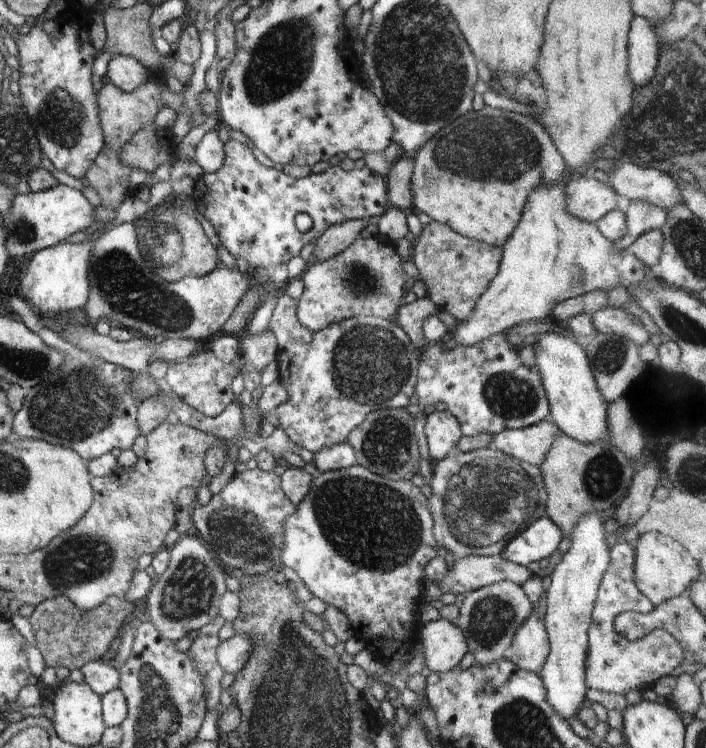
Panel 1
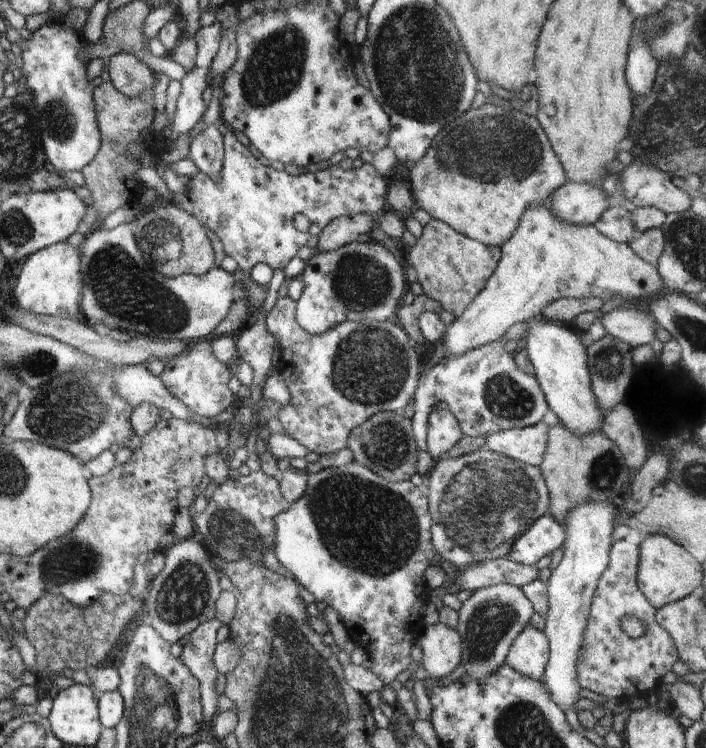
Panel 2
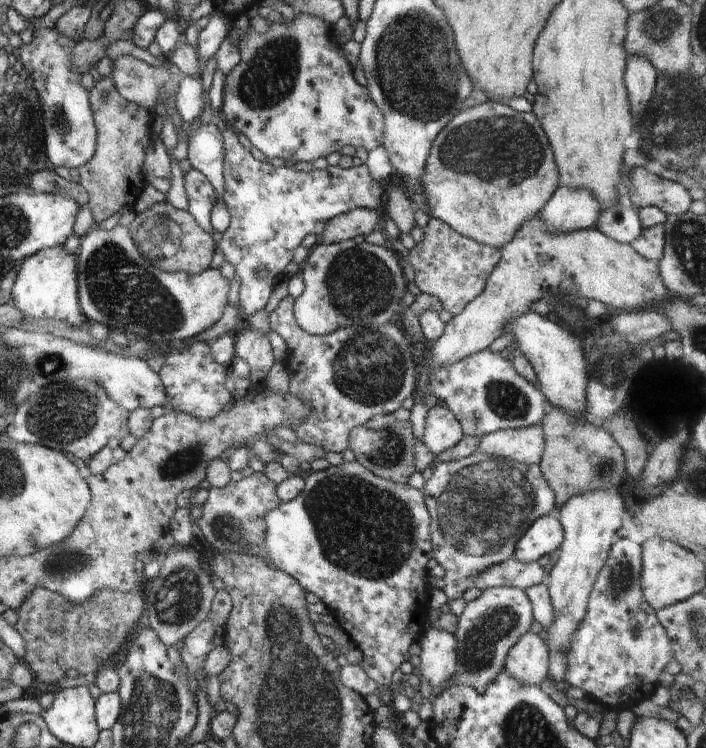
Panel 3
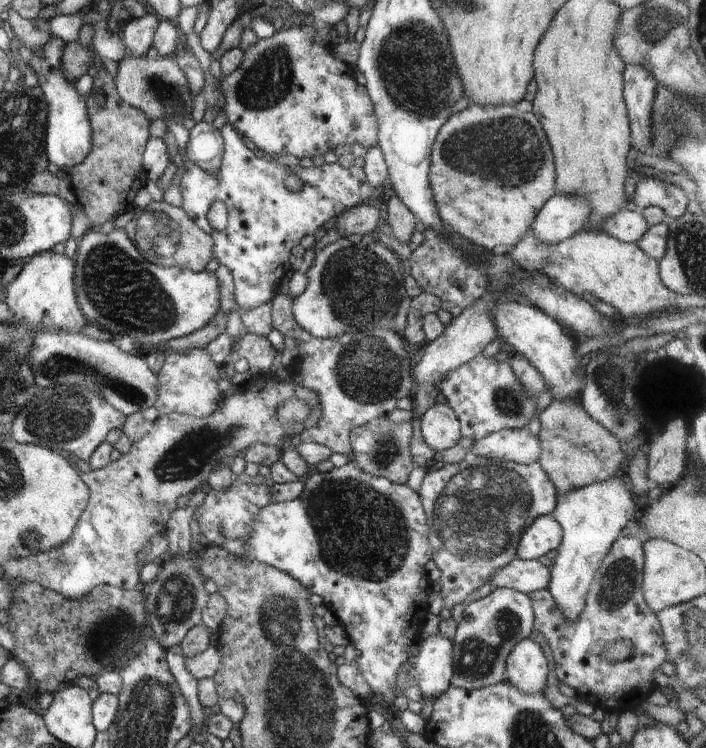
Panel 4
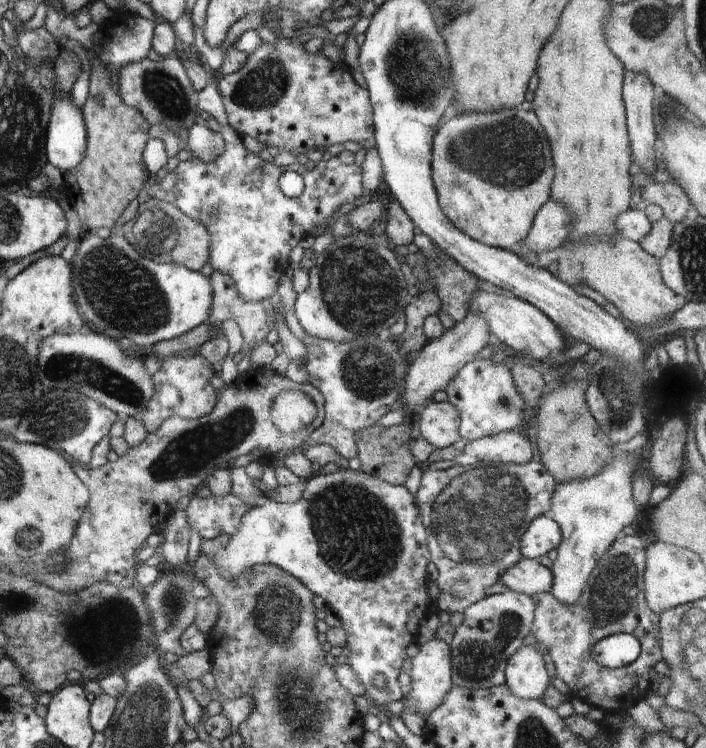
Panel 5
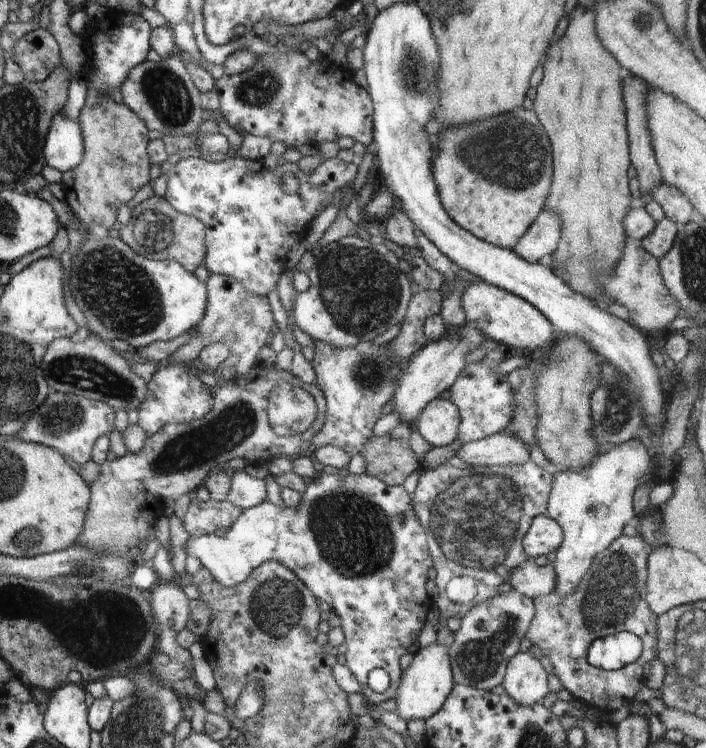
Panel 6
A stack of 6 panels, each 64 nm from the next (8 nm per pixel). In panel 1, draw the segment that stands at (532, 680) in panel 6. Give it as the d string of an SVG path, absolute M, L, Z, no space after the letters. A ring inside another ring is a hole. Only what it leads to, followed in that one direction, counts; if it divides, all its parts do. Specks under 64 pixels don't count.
M532 612L518 628L511 646L504 652L504 659L522 671L539 675L549 653L549 639L544 620Z

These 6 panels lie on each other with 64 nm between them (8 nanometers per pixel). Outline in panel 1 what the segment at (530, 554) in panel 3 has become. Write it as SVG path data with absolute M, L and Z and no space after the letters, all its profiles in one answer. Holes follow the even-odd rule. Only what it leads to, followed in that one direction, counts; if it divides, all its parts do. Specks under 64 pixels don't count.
M545 515L516 534L504 546L501 556L513 564L527 567L532 562L550 557L565 538L564 532Z

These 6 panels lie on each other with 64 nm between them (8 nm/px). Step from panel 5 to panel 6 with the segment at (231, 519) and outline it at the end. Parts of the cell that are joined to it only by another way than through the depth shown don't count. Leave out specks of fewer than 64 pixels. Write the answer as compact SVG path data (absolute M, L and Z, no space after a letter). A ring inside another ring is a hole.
M194 497L183 523L190 536L209 535L216 532L217 528L230 528L241 512L228 499L202 501Z

